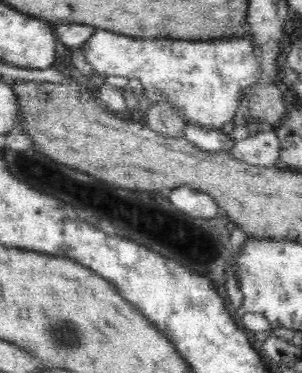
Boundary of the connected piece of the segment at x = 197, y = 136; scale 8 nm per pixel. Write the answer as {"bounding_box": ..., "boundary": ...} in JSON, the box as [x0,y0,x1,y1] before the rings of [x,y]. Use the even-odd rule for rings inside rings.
{"bounding_box":[184,121,234,152],"boundary":[[[184,121],[186,139],[196,147],[207,152],[221,152],[232,149],[234,141],[228,135],[228,129],[203,128],[198,124]]]}

